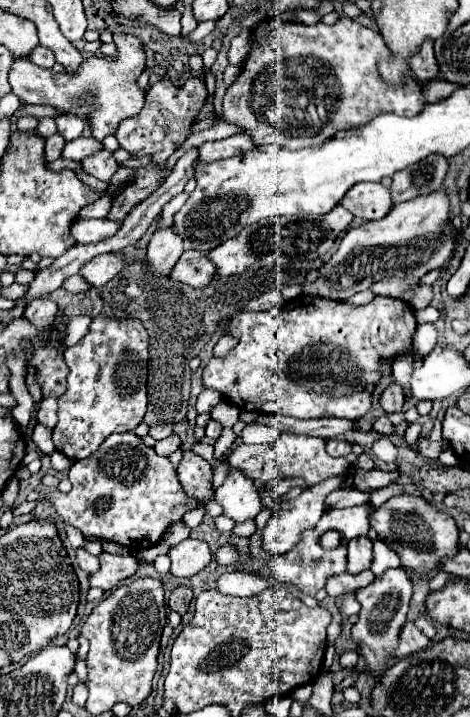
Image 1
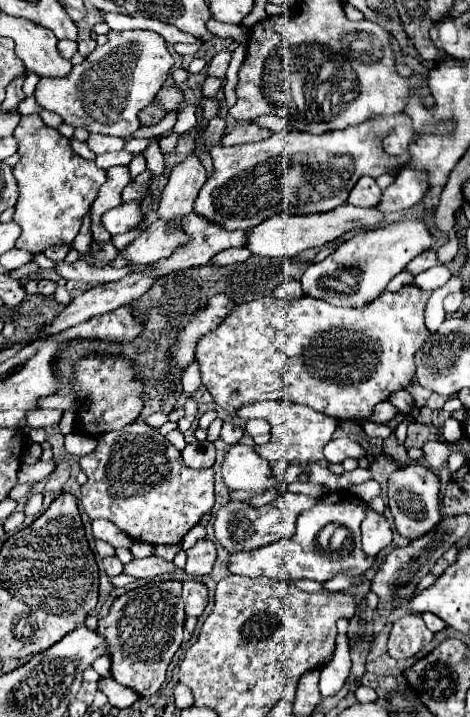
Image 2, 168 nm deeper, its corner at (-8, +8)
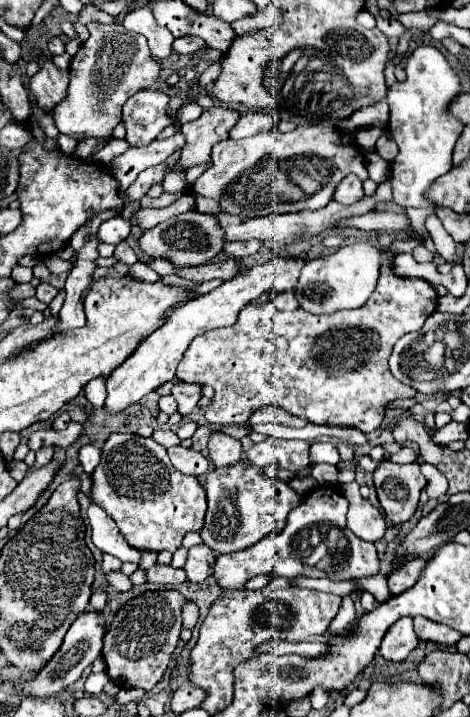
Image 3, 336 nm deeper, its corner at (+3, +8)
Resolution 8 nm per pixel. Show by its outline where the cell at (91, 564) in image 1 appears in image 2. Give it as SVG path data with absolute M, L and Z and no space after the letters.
M107 556L103 558L103 568L107 572L107 576L117 576L123 572L123 564L115 558L115 556Z

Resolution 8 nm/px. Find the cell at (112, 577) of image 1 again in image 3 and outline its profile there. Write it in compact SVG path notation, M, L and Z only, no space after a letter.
M152 566L148 570L148 582L160 582L160 584L182 584L186 582L184 570L174 570L172 566Z

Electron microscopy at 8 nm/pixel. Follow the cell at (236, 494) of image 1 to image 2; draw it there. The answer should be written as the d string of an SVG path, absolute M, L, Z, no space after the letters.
M235 444L229 448L223 462L223 482L229 490L247 490L251 494L263 494L279 484L277 476L267 460L263 460L251 446Z

